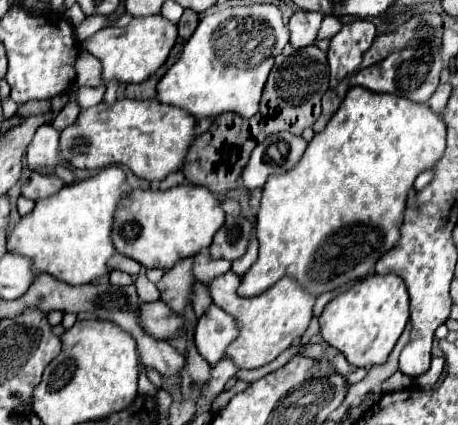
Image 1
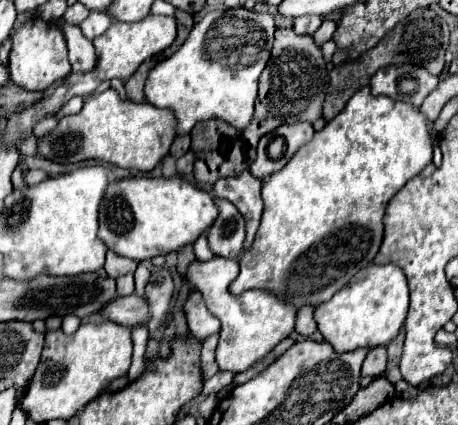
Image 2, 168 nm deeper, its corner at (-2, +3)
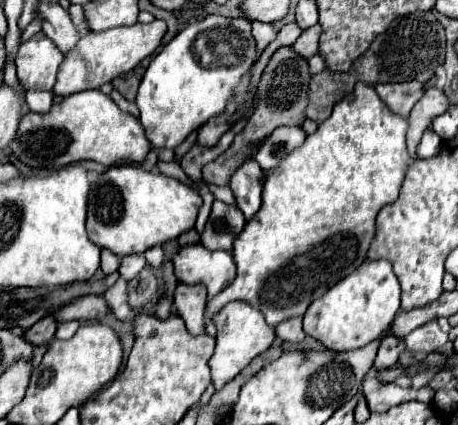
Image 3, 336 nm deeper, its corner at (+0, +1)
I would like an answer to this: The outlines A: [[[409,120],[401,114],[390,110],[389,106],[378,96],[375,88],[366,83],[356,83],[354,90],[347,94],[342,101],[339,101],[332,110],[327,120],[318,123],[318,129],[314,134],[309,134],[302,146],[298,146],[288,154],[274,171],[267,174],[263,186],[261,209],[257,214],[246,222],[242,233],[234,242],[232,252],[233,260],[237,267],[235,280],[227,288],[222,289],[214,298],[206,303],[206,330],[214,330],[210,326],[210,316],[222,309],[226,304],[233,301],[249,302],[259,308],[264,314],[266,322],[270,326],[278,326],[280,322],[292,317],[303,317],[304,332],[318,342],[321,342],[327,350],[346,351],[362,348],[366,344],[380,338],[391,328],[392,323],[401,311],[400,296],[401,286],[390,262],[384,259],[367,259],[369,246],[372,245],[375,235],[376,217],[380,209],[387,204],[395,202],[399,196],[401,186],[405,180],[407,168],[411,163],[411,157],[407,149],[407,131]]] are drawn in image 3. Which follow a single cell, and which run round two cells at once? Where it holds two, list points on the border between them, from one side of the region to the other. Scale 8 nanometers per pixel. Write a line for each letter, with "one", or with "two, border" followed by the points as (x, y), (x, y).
A: two, border (367, 259), (352, 273), (343, 277), (317, 297), (305, 310), (303, 317)

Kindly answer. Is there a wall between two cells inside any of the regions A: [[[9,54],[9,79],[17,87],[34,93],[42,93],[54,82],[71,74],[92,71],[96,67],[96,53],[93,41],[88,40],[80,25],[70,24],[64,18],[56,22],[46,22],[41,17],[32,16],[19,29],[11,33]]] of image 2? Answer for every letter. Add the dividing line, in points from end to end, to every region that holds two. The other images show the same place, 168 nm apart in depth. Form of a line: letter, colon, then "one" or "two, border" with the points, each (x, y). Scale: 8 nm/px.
A: two, border (55, 22), (62, 32), (72, 73)

